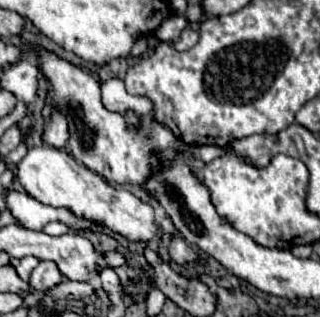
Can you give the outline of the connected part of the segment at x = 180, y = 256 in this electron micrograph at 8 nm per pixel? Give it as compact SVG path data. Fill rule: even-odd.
M173 236L173 240L171 240L171 260L177 262L177 264L195 262L197 254L195 254L193 246L187 244L181 236Z

